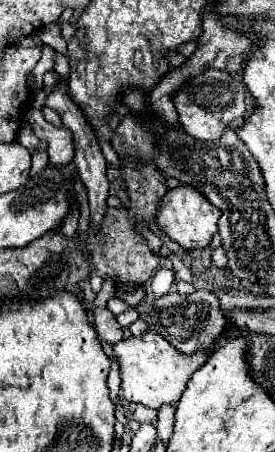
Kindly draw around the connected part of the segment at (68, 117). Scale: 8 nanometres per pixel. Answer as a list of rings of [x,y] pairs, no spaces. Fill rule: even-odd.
[[[54,52],[54,66],[52,66],[52,72],[56,74],[56,86],[54,90],[48,94],[48,100],[46,100],[46,106],[56,110],[62,118],[62,124],[72,132],[72,138],[74,138],[74,148],[76,148],[76,156],[74,156],[74,164],[78,168],[78,174],[84,182],[84,186],[88,188],[88,202],[90,202],[90,220],[92,220],[92,226],[100,226],[102,218],[104,218],[104,210],[106,210],[106,198],[108,198],[108,180],[106,180],[106,160],[102,156],[102,150],[100,150],[100,144],[98,144],[98,138],[94,136],[90,124],[86,122],[86,118],[82,116],[80,108],[70,100],[68,96],[68,74],[70,74],[70,68],[68,68],[68,58],[60,52]]]

